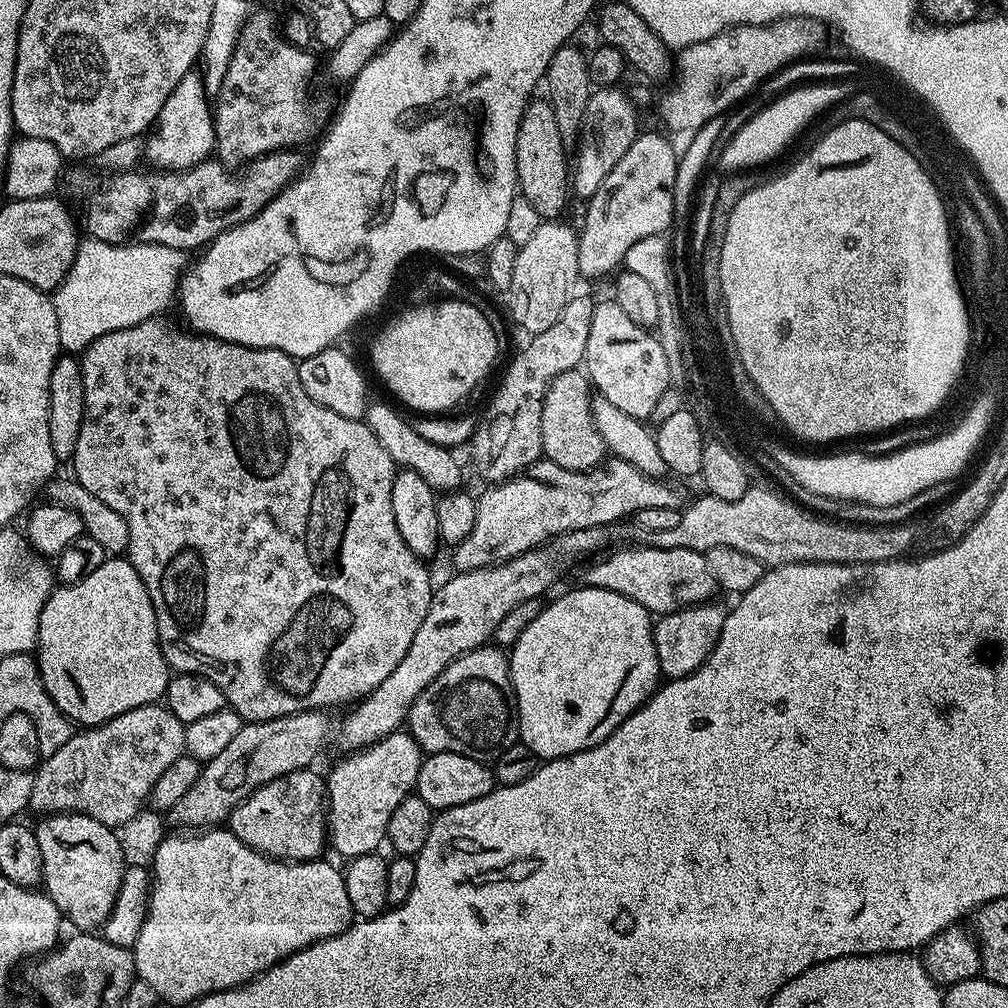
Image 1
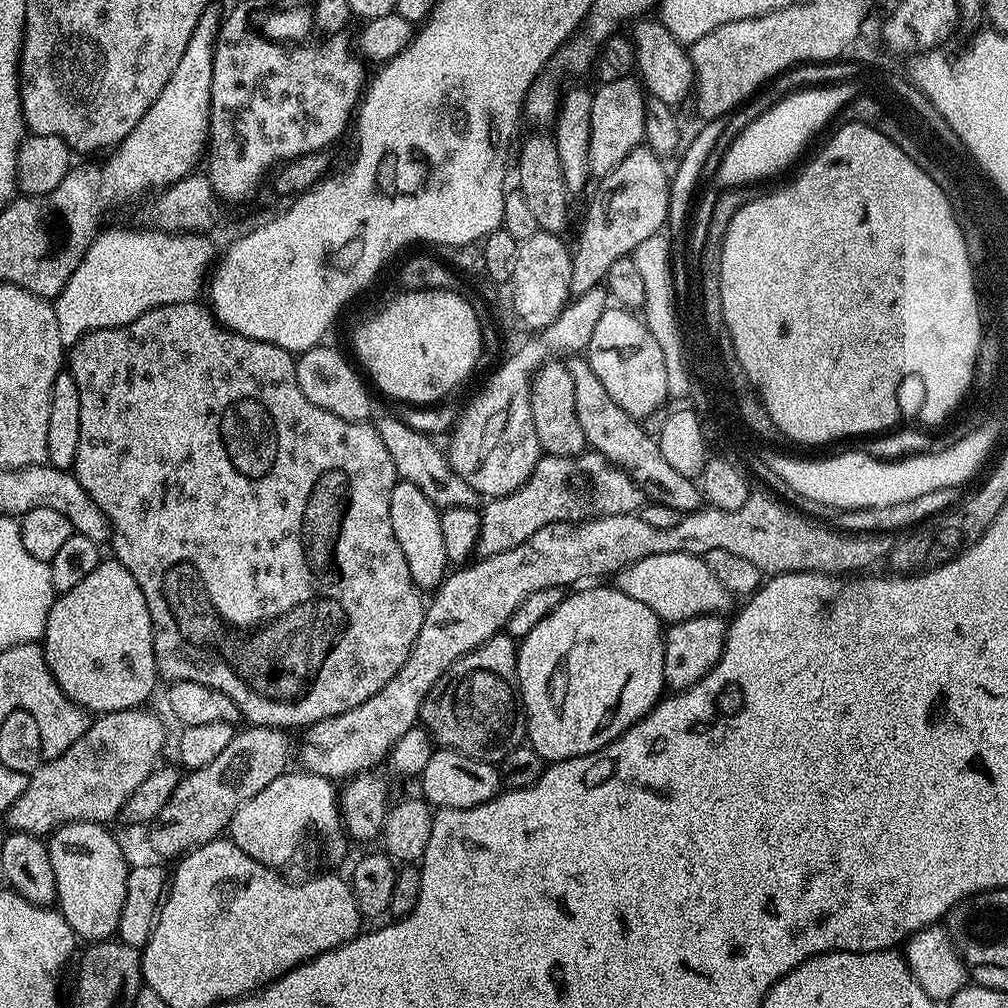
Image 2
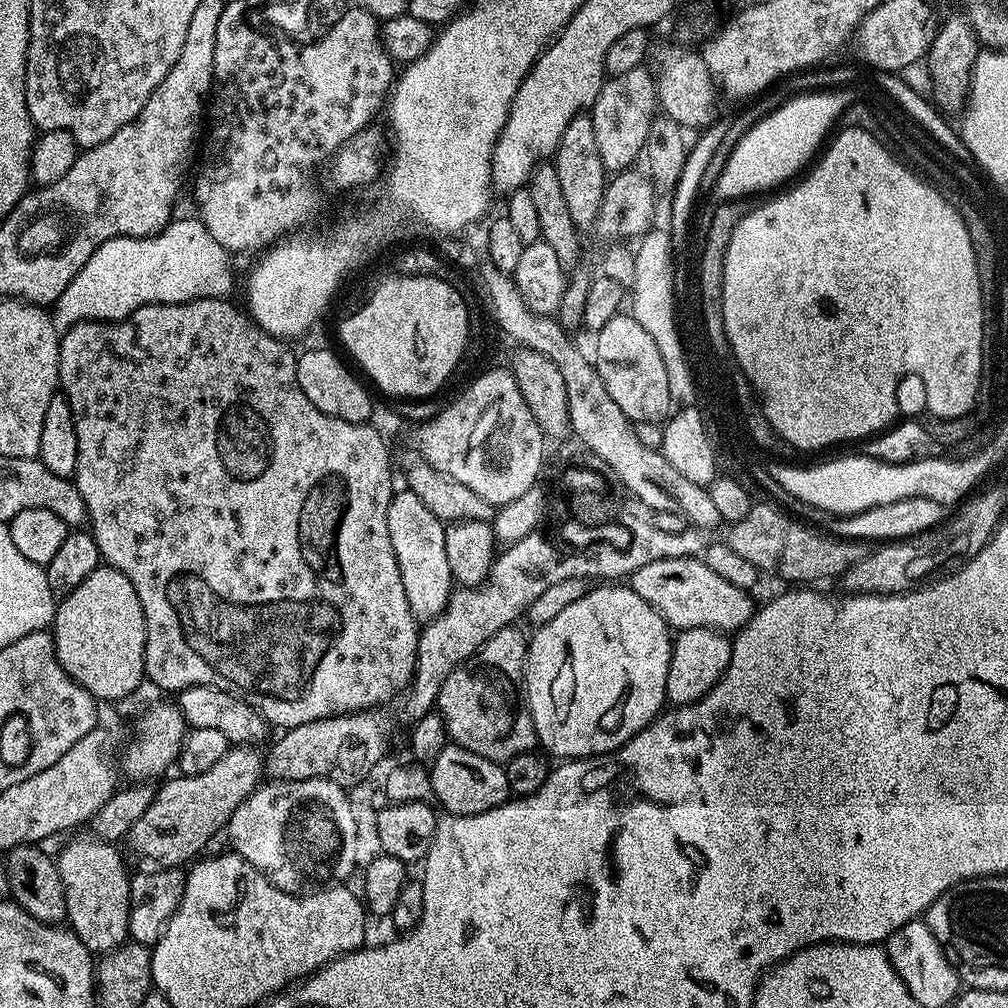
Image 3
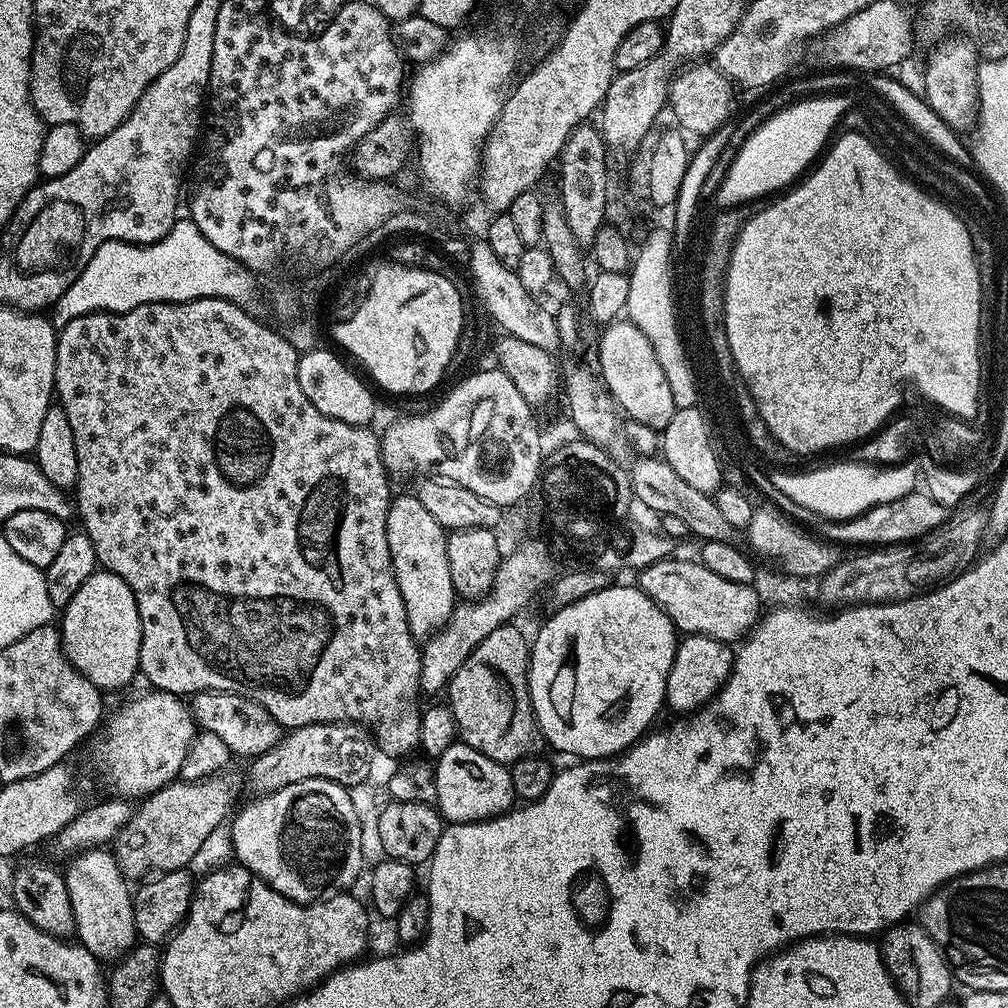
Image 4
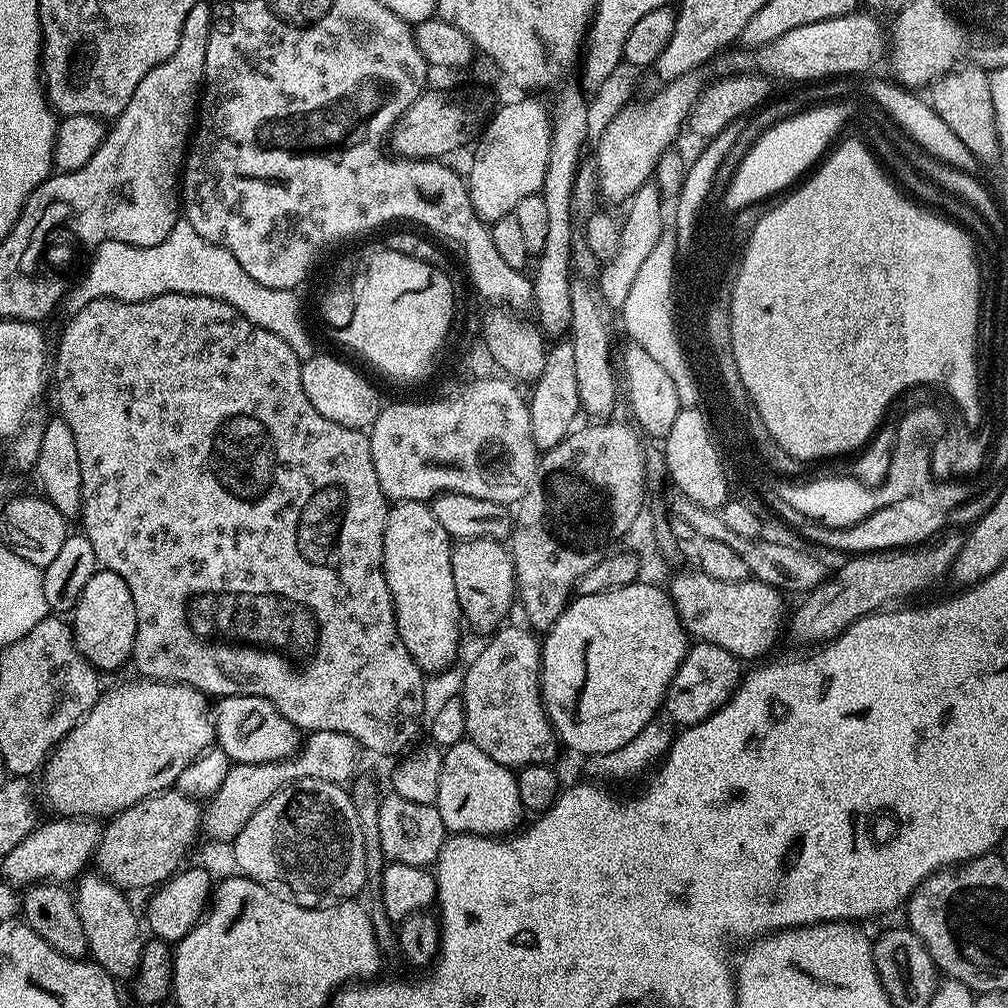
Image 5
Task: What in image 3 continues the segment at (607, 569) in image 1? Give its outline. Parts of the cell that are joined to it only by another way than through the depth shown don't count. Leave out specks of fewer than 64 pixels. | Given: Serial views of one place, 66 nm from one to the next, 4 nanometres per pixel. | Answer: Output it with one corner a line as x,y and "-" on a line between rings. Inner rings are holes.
666,558
662,562
650,562
650,566
642,566
630,577
630,586
659,616
663,616
669,629
683,630
685,628
713,628
715,632
735,634
746,626
754,611
754,603
750,597
749,589
733,586
731,582
714,574
710,566
704,564
703,559
689,558

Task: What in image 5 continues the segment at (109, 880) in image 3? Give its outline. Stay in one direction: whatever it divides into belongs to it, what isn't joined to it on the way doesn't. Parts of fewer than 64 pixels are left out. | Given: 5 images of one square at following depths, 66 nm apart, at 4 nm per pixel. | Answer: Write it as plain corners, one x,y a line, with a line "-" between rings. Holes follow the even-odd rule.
84,874
79,877
80,889
75,889
74,903
78,910
78,918
82,918
82,930
86,930
86,942
91,959
100,964
117,981
128,982
136,975
136,967
146,943
140,937
142,924
138,912
132,909
125,893
110,883
105,876

